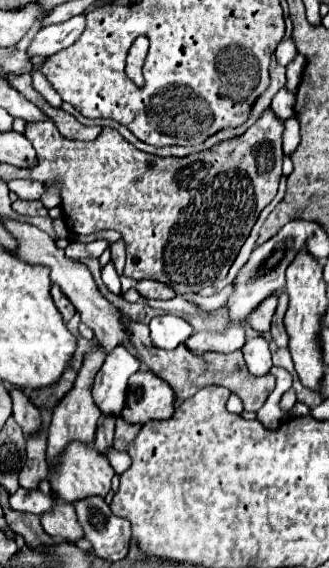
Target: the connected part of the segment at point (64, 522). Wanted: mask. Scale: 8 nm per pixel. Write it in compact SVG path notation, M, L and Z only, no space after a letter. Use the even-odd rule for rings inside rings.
M53 497L53 501L55 503L51 511L41 515L41 525L45 533L75 543L79 537L83 537L83 529L75 519L75 507L67 501L59 501L59 497Z

